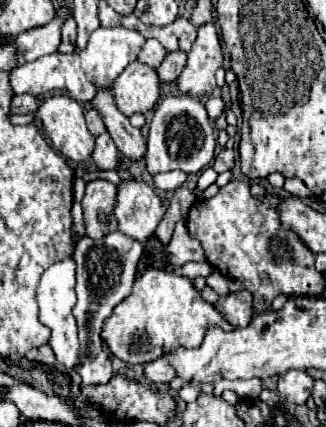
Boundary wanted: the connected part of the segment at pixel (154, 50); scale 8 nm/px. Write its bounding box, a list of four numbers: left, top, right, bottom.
[137,39,167,69]

